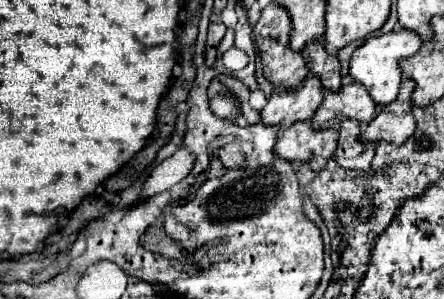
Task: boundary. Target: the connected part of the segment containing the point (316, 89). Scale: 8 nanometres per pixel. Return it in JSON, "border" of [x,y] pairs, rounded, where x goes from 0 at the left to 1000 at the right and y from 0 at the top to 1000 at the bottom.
{"border":[[[694,247],[671,294],[617,294],[604,348],[590,368],[590,415],[649,428],[667,401],[703,401],[707,375],[725,348],[725,281],[721,261]]]}

